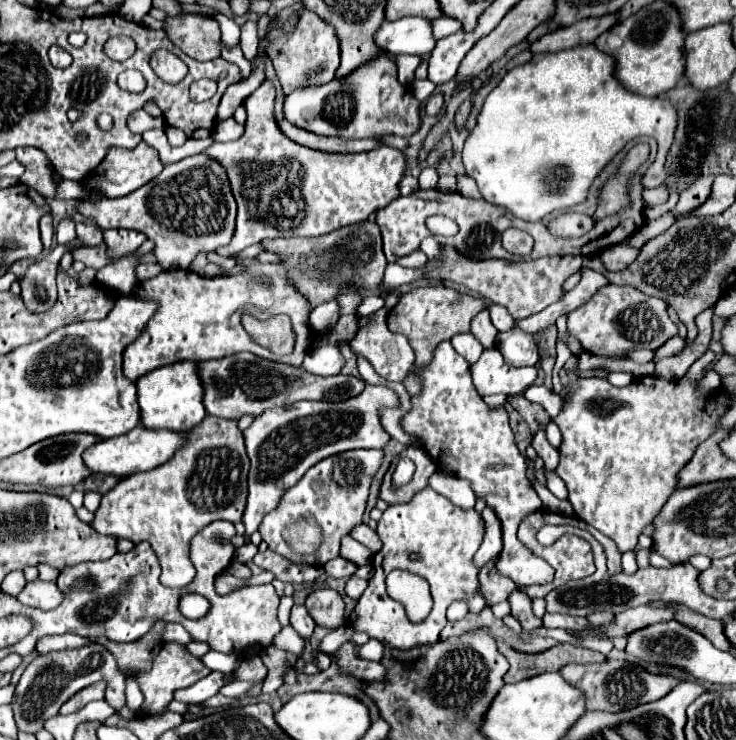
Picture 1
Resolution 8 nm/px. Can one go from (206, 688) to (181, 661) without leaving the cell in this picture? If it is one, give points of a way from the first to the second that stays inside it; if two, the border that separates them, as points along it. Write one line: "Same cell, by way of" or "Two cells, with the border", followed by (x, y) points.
Two cells, with the border (173, 699), (174, 694), (178, 690), (187, 688), (188, 686), (193, 686), (196, 682), (202, 680), (202, 678), (209, 676), (213, 671)

